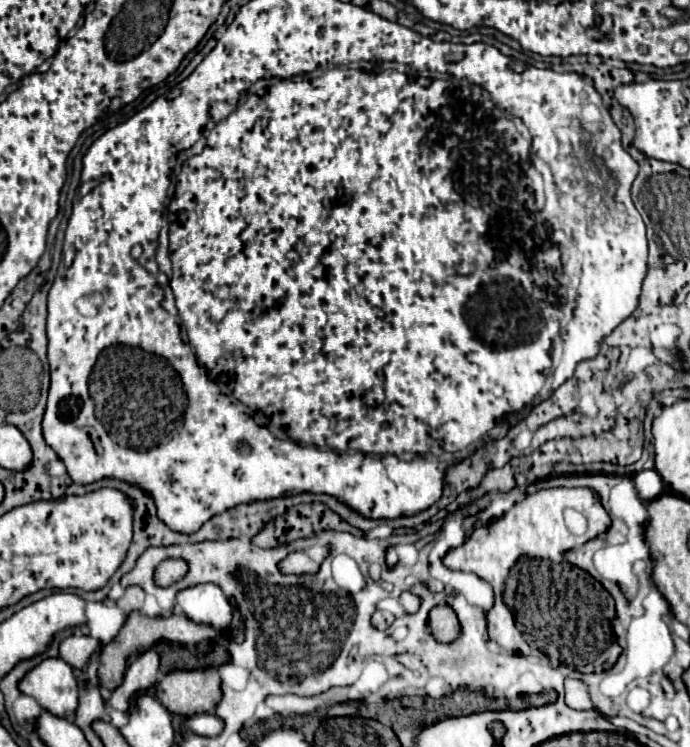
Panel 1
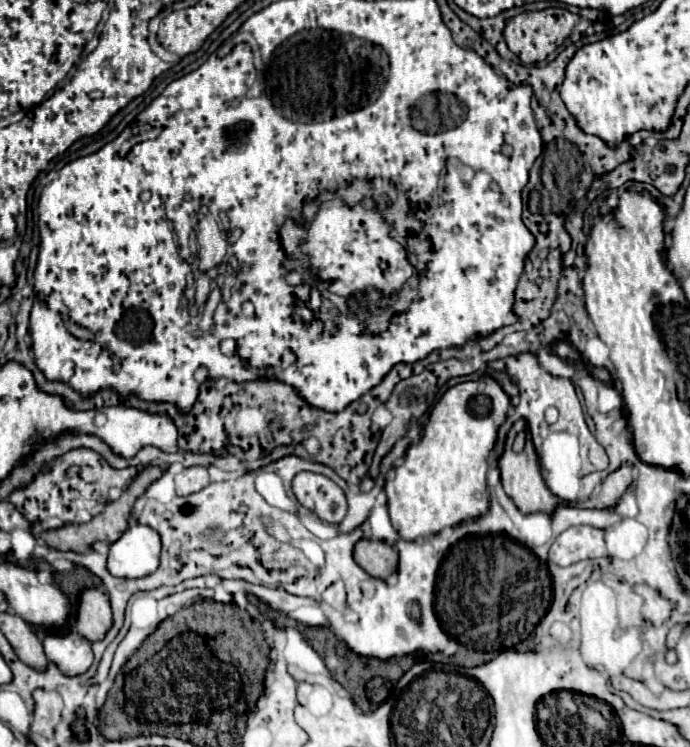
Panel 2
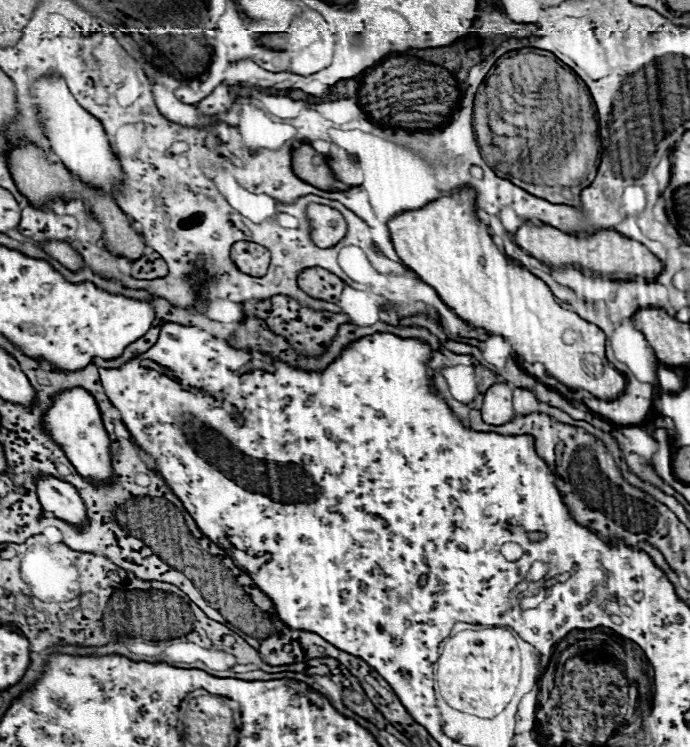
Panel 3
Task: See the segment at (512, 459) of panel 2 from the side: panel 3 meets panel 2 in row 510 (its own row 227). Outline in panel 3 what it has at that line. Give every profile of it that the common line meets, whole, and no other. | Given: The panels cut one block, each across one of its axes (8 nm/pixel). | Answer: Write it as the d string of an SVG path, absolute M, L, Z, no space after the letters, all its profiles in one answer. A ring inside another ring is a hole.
M524 224L514 234L516 244L526 250L530 256L538 258L546 266L558 270L558 268L580 268L580 270L592 270L598 274L604 274L612 280L618 280L614 274L626 274L624 278L644 278L654 280L662 272L662 262L640 242L630 240L616 230L600 230L588 238L570 238L564 232L552 228L552 226L530 226Z

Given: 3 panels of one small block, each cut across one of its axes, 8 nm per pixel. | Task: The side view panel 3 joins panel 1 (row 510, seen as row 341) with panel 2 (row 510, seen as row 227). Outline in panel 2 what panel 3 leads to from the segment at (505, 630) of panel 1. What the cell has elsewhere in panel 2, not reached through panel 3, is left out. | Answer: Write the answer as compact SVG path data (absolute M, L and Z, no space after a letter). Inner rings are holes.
M480 376L478 380L460 382L444 392L444 396L432 408L428 422L424 424L422 438L414 448L406 450L404 464L394 470L394 480L386 480L388 512L390 520L404 540L416 540L420 536L436 534L446 526L454 526L468 518L478 518L488 510L486 470L488 456L496 442L496 430L506 420L510 398L492 376Z

